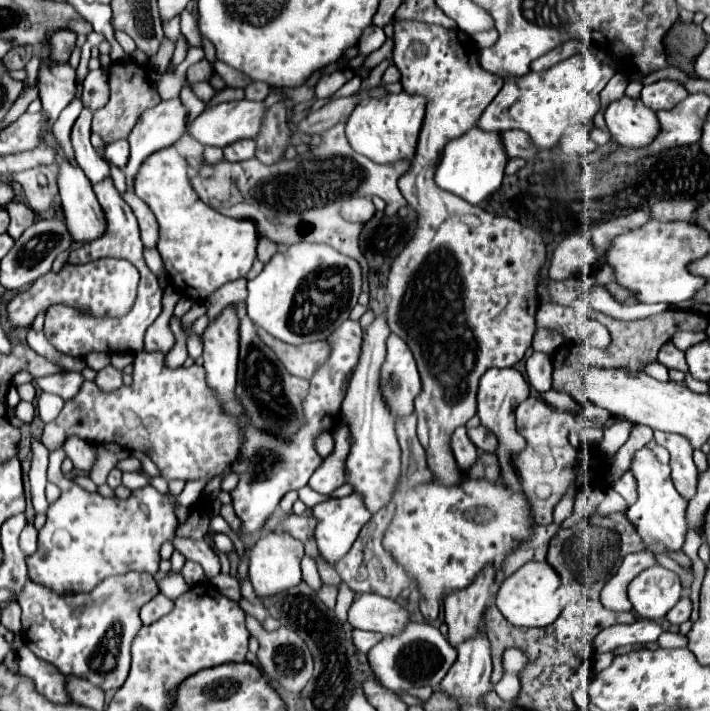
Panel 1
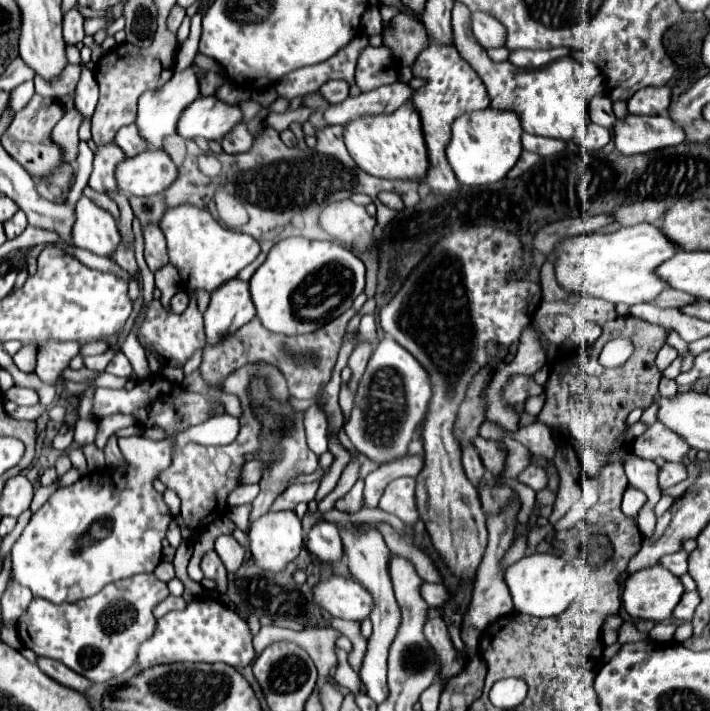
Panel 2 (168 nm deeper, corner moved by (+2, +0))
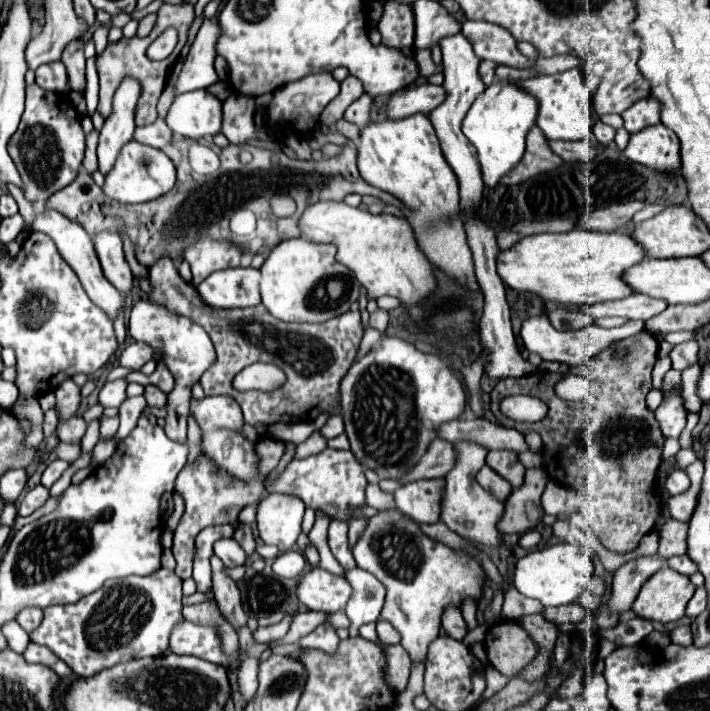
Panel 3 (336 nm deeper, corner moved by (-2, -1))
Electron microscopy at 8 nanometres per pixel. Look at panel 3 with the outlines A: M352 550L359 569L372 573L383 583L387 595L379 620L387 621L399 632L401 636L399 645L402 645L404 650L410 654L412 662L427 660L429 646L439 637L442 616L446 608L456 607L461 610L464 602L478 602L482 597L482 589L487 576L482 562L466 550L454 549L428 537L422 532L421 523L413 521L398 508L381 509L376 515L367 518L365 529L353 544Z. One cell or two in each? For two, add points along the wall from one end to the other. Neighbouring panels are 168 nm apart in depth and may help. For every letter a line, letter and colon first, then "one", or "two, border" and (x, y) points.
A: one

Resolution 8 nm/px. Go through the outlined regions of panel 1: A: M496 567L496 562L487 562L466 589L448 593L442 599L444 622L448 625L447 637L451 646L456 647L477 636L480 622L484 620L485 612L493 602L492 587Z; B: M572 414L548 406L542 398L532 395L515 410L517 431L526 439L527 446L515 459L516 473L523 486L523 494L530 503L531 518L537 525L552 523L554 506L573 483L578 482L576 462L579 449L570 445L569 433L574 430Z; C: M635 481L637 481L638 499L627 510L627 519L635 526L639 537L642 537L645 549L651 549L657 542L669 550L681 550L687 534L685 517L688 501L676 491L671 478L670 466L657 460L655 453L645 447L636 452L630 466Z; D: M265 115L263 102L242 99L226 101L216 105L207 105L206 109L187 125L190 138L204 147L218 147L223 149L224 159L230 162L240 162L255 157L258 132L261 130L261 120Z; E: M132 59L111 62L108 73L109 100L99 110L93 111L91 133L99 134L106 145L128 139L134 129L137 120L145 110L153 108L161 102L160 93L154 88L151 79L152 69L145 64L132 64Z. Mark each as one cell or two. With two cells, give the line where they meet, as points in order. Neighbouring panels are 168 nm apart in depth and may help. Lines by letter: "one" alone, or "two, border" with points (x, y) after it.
A: one
B: one
C: one
D: two, border (254, 139), (242, 138), (229, 143), (223, 149)
E: one

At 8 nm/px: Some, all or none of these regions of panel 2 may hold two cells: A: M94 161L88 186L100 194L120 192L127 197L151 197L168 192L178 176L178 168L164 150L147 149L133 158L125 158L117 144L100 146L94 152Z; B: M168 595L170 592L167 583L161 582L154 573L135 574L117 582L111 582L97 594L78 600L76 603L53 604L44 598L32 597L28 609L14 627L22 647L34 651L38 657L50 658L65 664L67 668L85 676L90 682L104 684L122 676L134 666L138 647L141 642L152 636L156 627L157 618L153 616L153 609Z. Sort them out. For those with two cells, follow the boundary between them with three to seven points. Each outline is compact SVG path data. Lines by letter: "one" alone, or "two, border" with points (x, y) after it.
A: two, border (125, 158), (115, 168), (115, 181), (119, 190)
B: one

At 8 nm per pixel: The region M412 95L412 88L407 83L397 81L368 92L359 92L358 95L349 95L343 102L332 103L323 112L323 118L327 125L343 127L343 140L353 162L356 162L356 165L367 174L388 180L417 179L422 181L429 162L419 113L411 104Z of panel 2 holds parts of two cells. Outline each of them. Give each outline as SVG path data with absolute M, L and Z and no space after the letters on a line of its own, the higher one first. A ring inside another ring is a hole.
M404 82L386 84L358 95L349 95L343 102L332 103L323 112L327 125L346 127L348 122L364 114L382 114L396 110L402 104L411 101L412 88Z
M411 101L402 104L393 112L364 114L343 127L343 140L353 162L367 174L395 179L417 179L425 177L429 162L425 140L421 130L418 110Z

